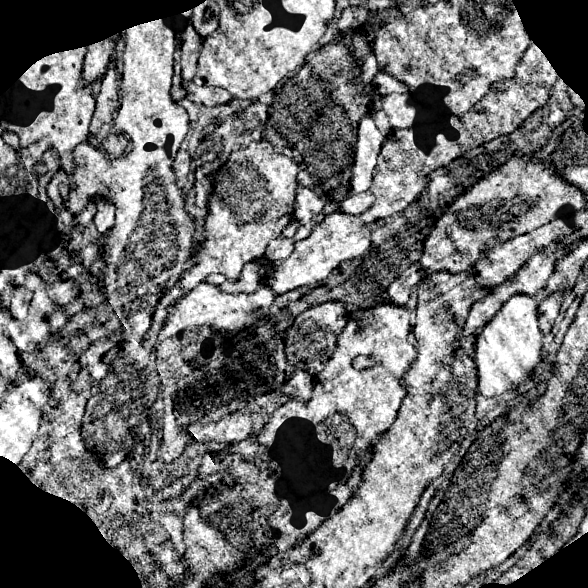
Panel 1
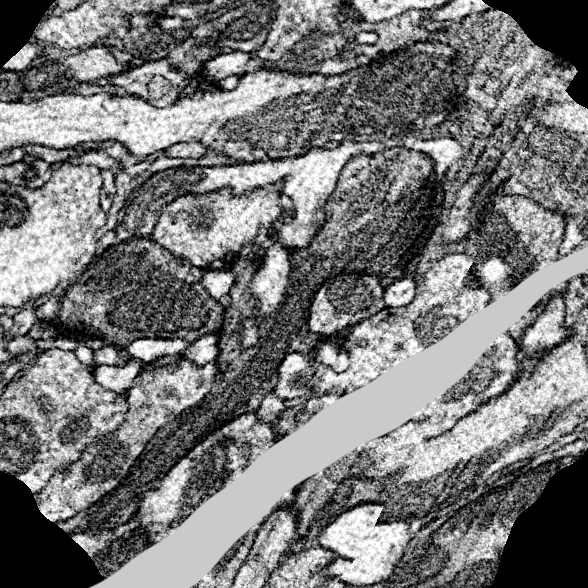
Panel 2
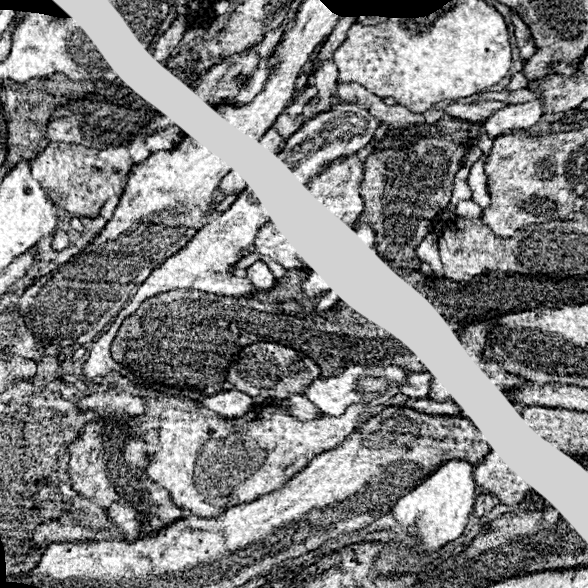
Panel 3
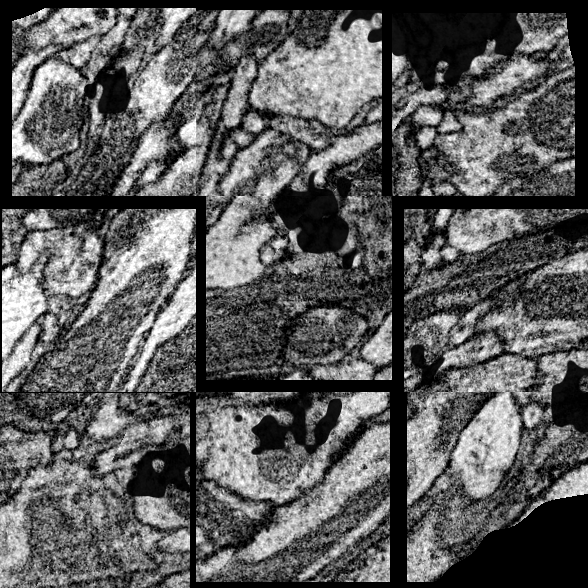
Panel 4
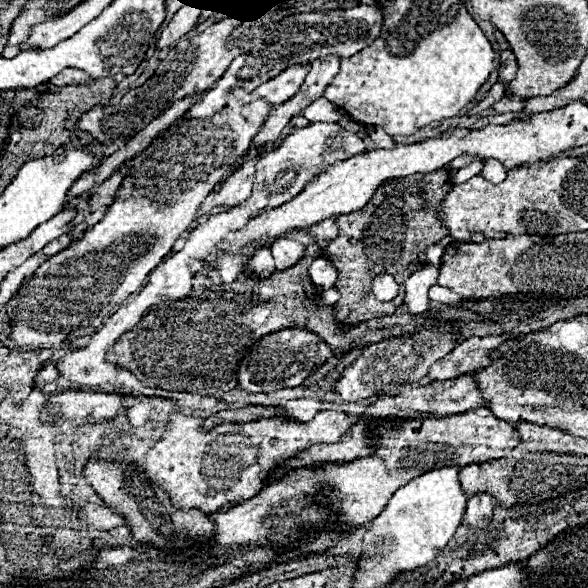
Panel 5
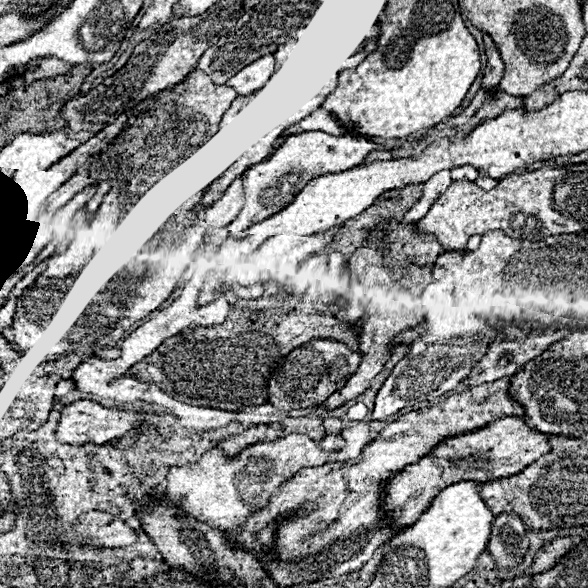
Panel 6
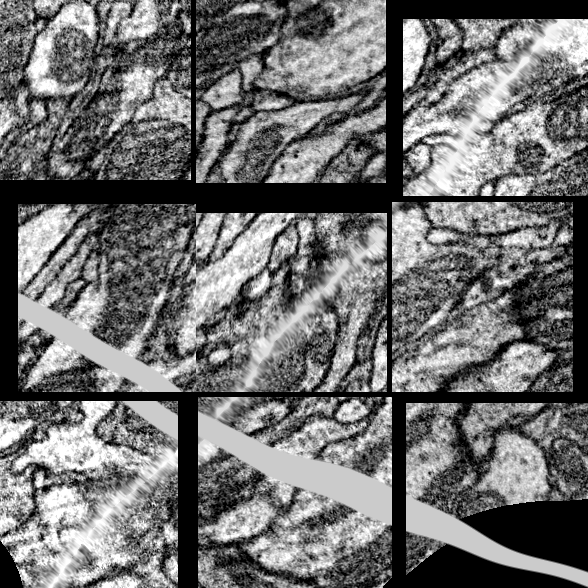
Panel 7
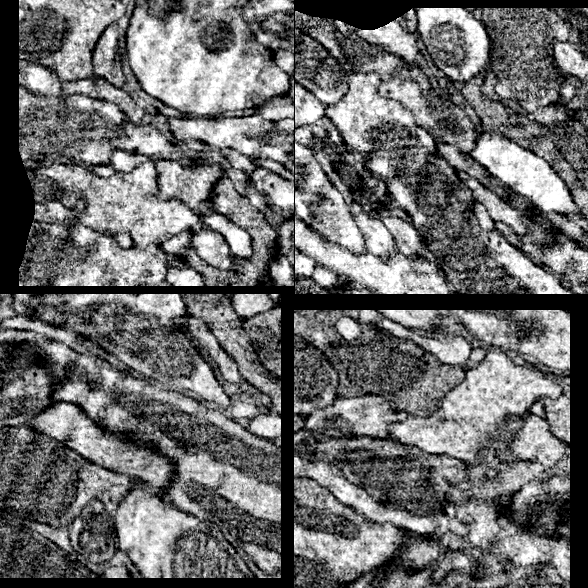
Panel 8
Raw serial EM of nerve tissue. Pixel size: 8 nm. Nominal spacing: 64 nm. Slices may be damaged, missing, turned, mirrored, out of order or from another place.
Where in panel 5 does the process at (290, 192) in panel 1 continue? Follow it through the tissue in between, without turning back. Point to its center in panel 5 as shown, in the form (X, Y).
(327, 230)

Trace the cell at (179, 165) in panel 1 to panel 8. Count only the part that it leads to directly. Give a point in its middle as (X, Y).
(376, 236)

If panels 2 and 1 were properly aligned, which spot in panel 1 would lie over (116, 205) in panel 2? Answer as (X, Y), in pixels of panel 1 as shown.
(233, 107)

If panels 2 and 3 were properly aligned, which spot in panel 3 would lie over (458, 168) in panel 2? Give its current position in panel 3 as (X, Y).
(106, 371)

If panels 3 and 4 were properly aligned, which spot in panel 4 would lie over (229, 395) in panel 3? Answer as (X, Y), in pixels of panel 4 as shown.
(290, 370)

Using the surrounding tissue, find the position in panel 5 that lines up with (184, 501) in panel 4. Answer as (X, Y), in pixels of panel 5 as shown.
(128, 474)

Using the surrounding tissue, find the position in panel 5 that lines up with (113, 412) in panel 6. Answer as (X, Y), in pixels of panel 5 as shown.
(87, 402)

